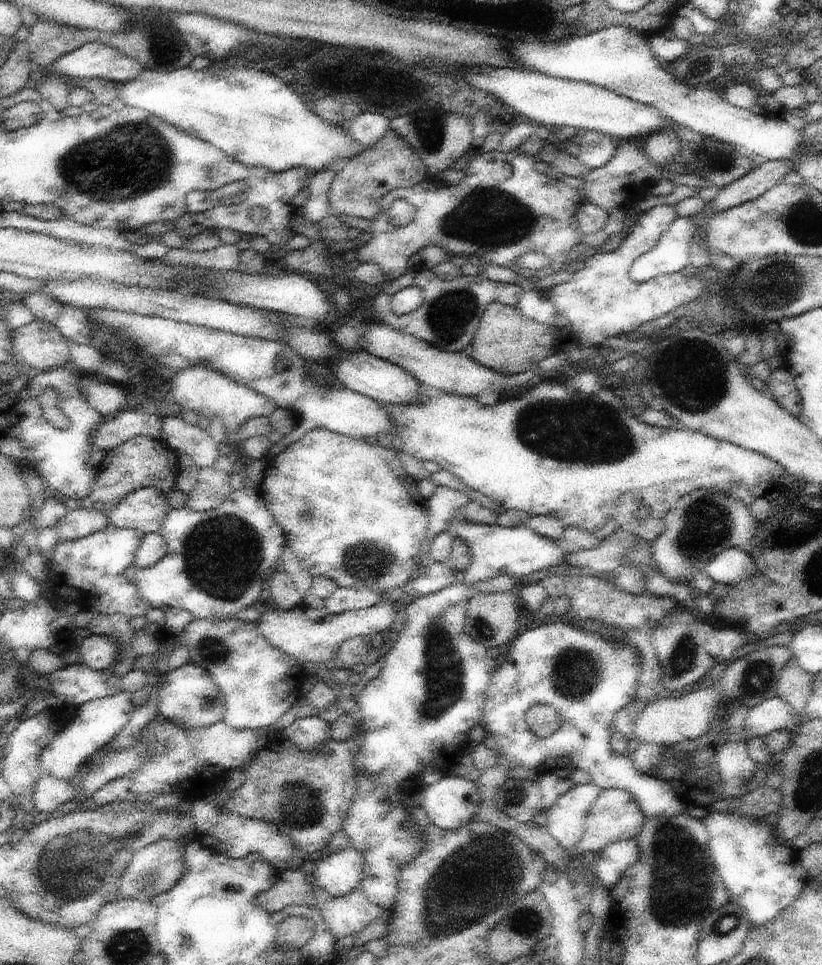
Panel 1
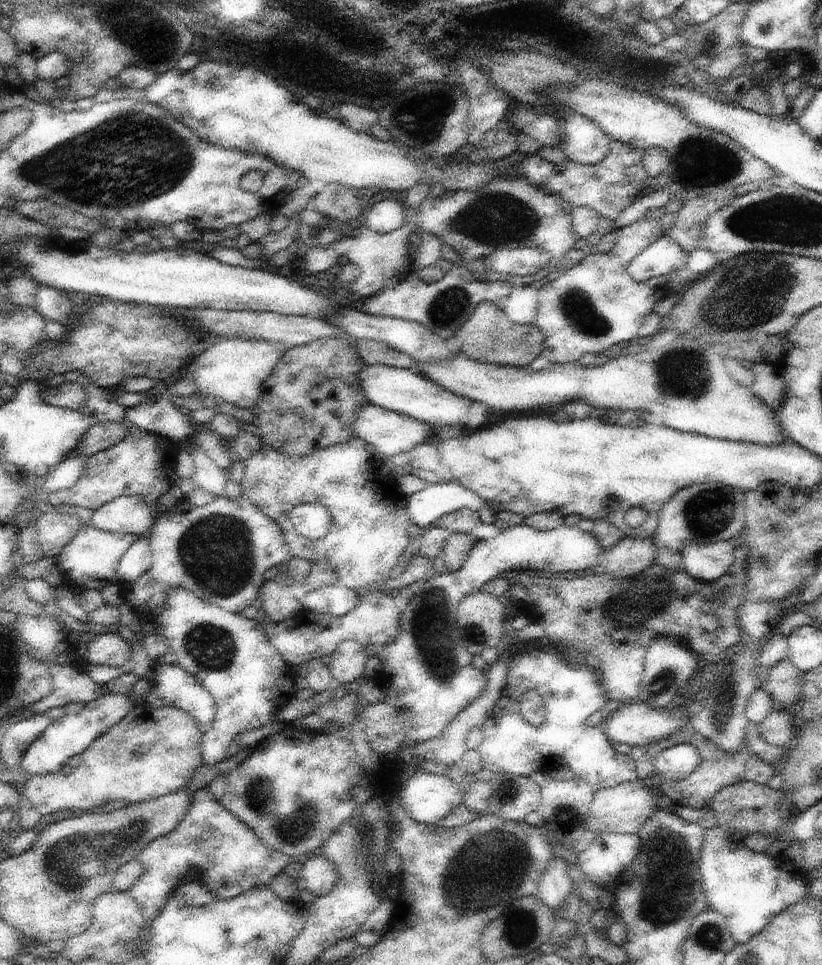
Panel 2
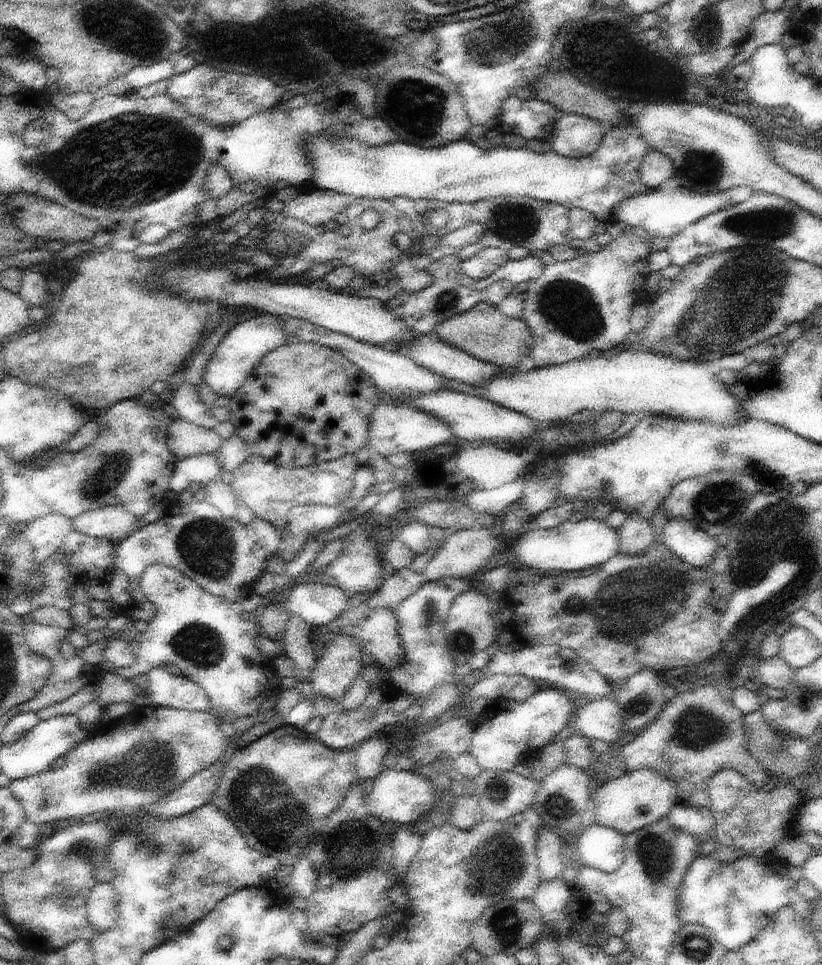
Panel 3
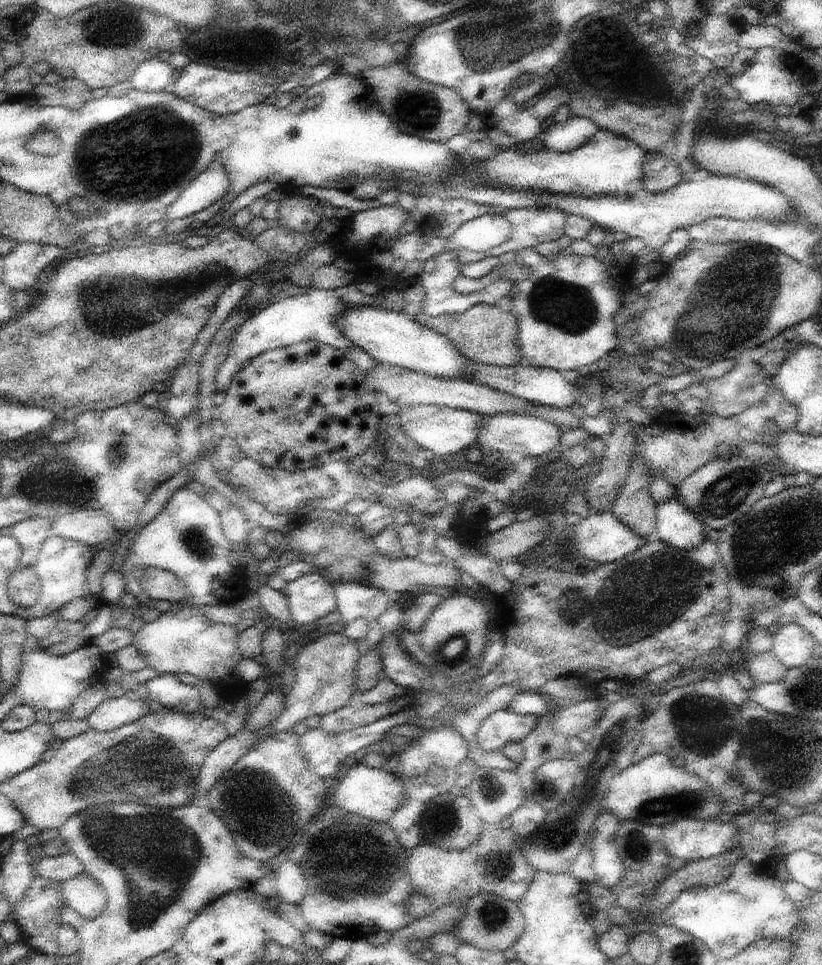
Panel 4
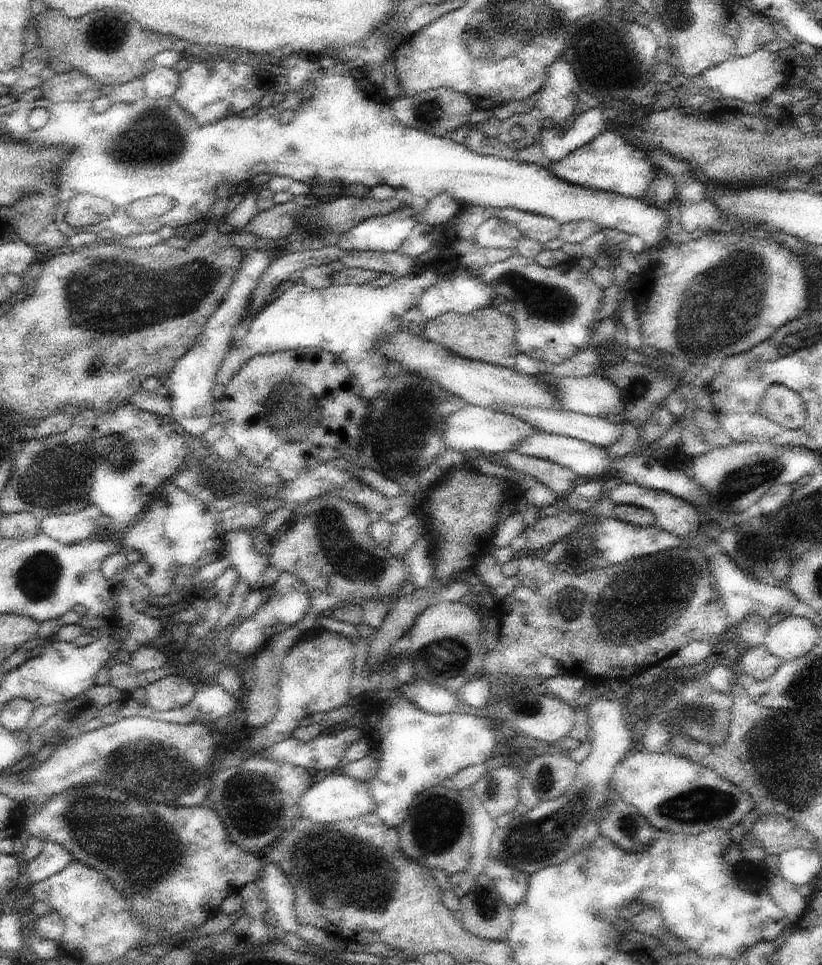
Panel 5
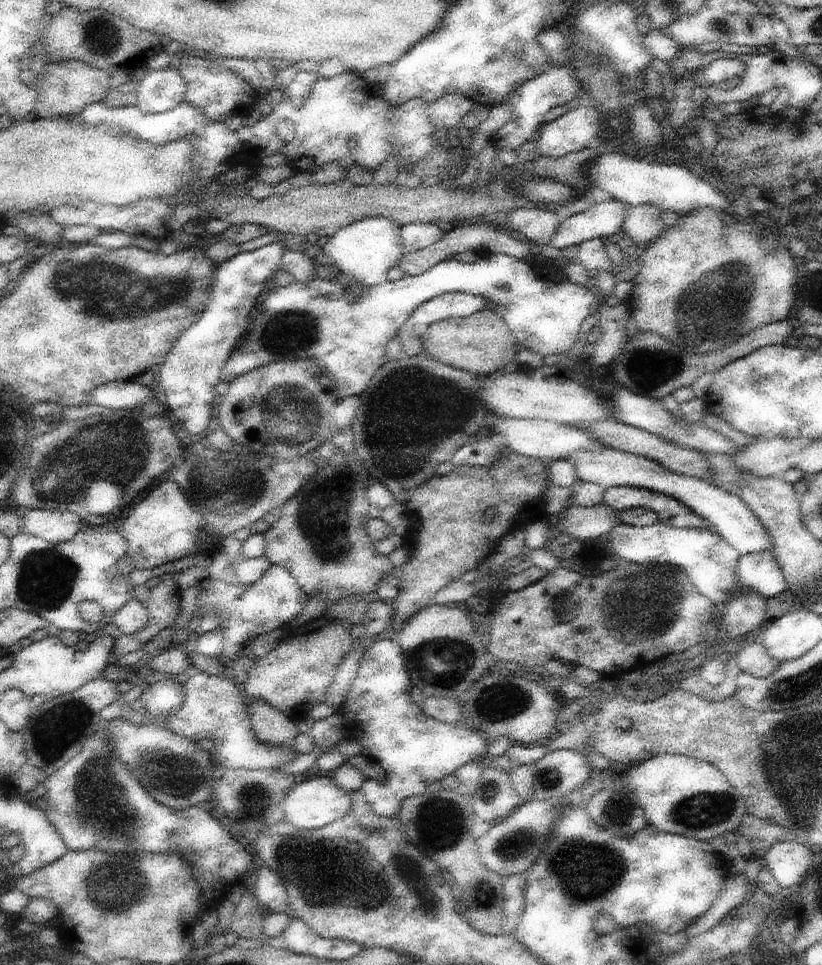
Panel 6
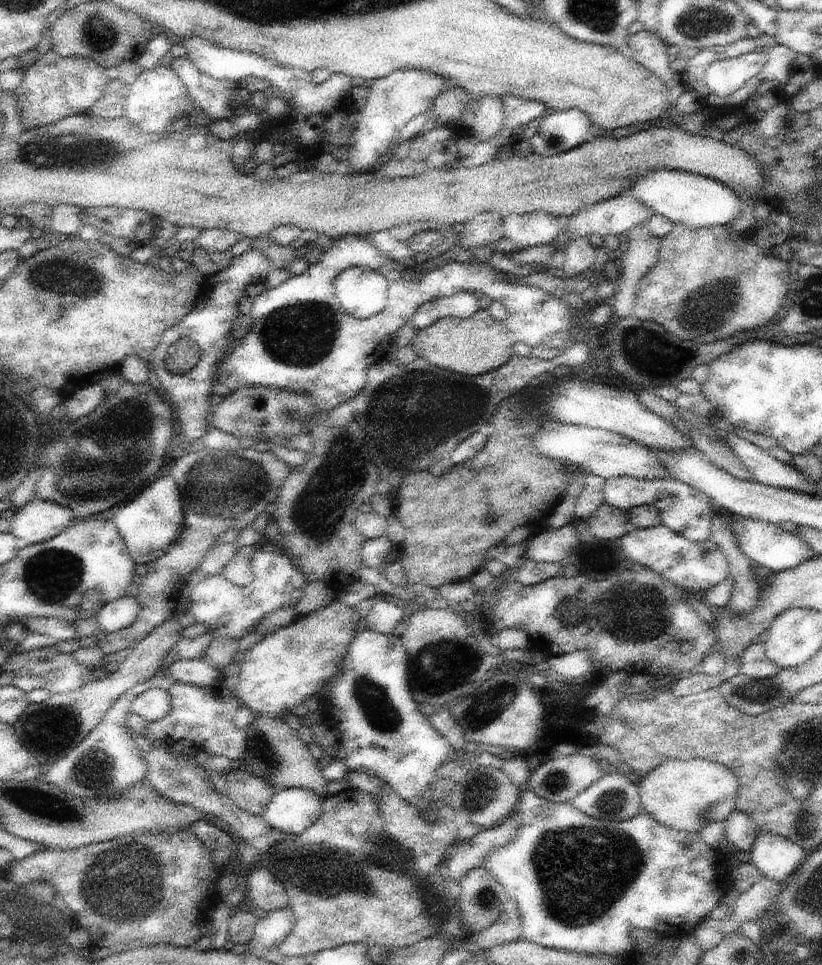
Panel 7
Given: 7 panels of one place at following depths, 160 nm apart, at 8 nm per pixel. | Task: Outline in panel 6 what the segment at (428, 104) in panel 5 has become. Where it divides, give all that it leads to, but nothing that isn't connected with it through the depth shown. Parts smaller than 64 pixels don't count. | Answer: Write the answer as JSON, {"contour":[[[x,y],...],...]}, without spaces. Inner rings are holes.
{"contour":[[[448,93],[437,98],[428,107],[430,122],[435,128],[460,126],[466,114],[472,110],[473,100],[460,93]]]}

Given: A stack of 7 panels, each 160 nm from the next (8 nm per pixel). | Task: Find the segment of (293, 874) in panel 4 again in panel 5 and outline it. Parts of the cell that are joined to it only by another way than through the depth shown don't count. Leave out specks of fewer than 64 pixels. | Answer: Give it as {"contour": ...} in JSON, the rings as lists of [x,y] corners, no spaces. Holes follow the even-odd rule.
{"contour":[[[268,864],[259,879],[267,899],[268,910],[274,913],[278,931],[294,933],[299,922],[295,914],[296,894],[288,876],[276,864]]]}

